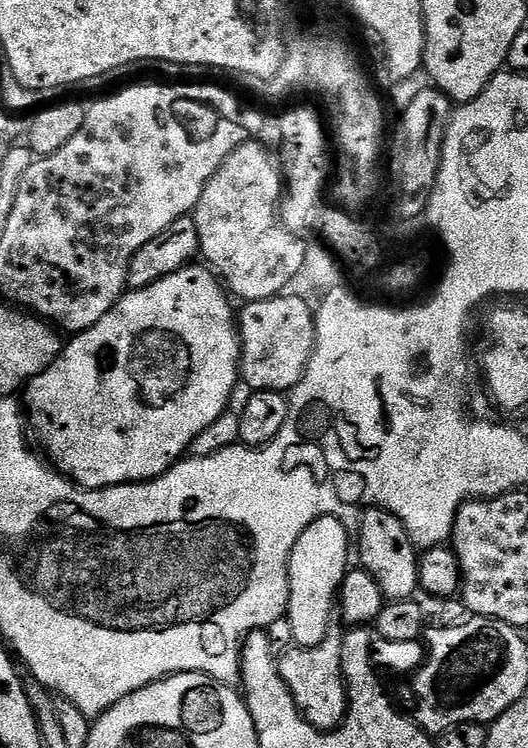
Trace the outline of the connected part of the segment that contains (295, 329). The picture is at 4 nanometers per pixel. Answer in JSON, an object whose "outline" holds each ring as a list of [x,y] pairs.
{"outline":[[[281,294],[265,300],[250,300],[238,312],[240,329],[240,375],[252,392],[291,393],[304,376],[316,345],[314,308],[299,294]]]}

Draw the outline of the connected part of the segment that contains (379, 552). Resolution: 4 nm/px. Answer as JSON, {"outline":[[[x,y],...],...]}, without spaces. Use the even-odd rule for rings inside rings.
{"outline":[[[381,508],[367,509],[360,520],[360,564],[380,583],[382,594],[389,601],[413,599],[420,588],[420,556],[410,534],[394,514]]]}

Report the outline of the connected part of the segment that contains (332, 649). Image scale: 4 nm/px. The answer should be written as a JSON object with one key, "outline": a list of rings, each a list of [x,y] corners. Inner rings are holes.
{"outline":[[[340,638],[323,640],[313,648],[292,646],[278,660],[281,677],[298,710],[320,732],[335,732],[348,717],[348,686],[345,683],[343,660],[343,642]]]}

